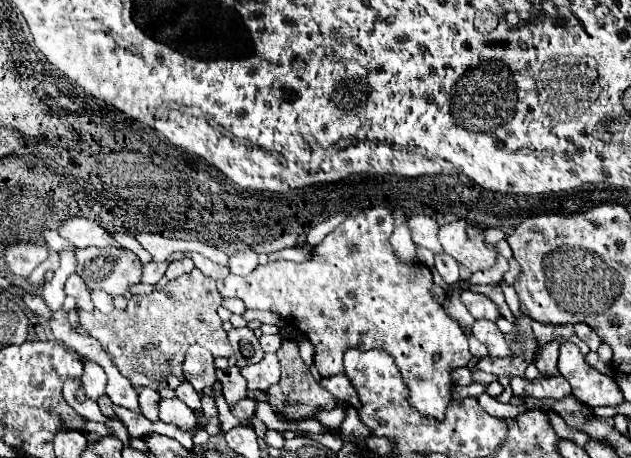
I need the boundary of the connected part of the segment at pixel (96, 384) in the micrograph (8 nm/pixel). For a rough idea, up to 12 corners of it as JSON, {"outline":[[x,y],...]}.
{"outline":[[87,362],[81,376],[87,398],[105,392],[107,376],[99,364]]}

